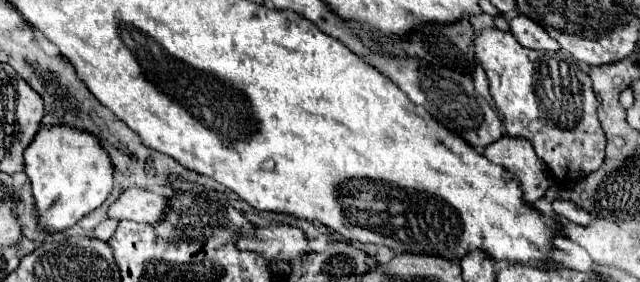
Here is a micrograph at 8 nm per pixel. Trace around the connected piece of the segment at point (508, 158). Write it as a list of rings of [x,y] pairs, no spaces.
[[[502,136],[494,144],[486,146],[482,156],[494,164],[500,164],[520,180],[526,202],[542,198],[548,186],[554,182],[546,164],[536,156],[532,144],[524,138]]]

